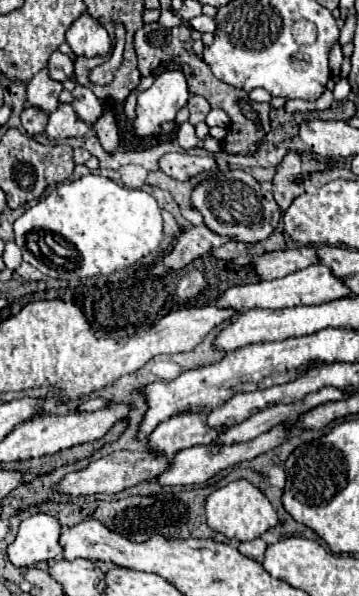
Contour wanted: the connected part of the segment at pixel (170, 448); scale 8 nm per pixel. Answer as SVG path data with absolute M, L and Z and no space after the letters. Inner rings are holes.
M182 413L166 419L148 435L148 449L172 457L194 445L210 445L220 431L206 425L206 413Z

